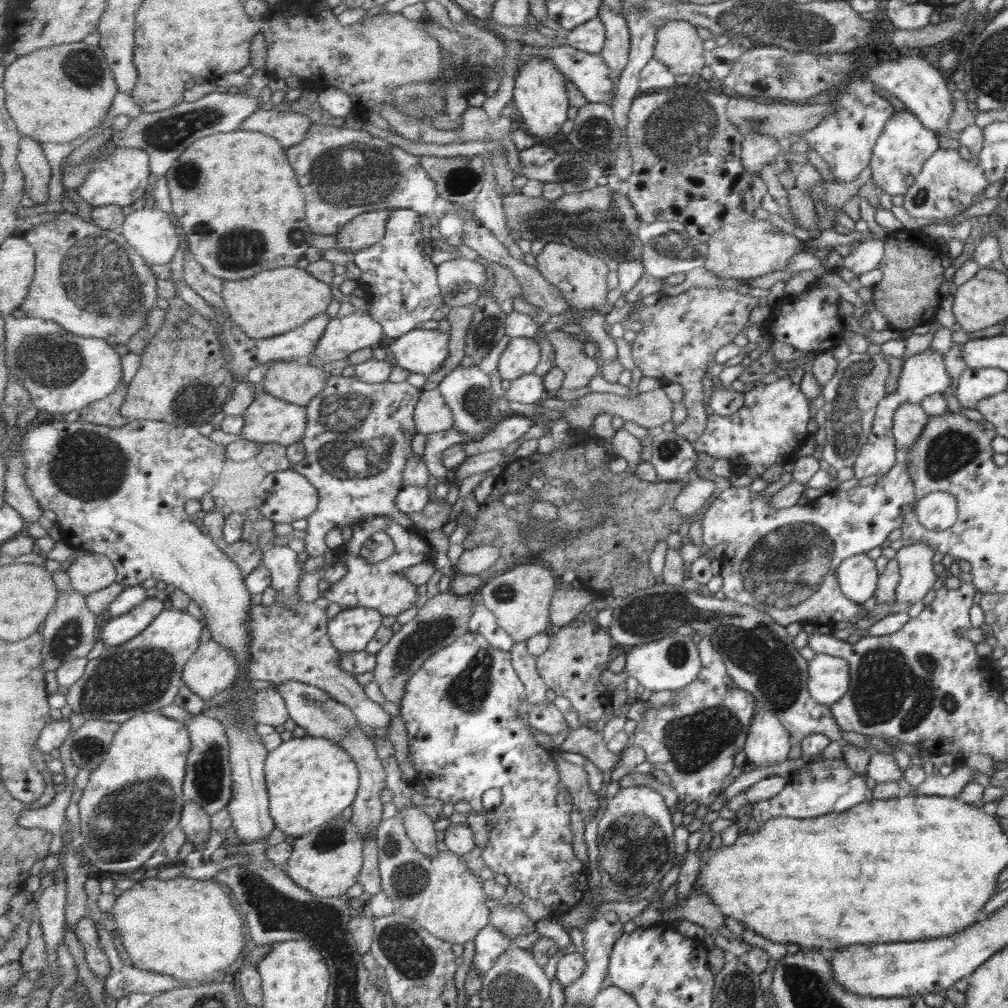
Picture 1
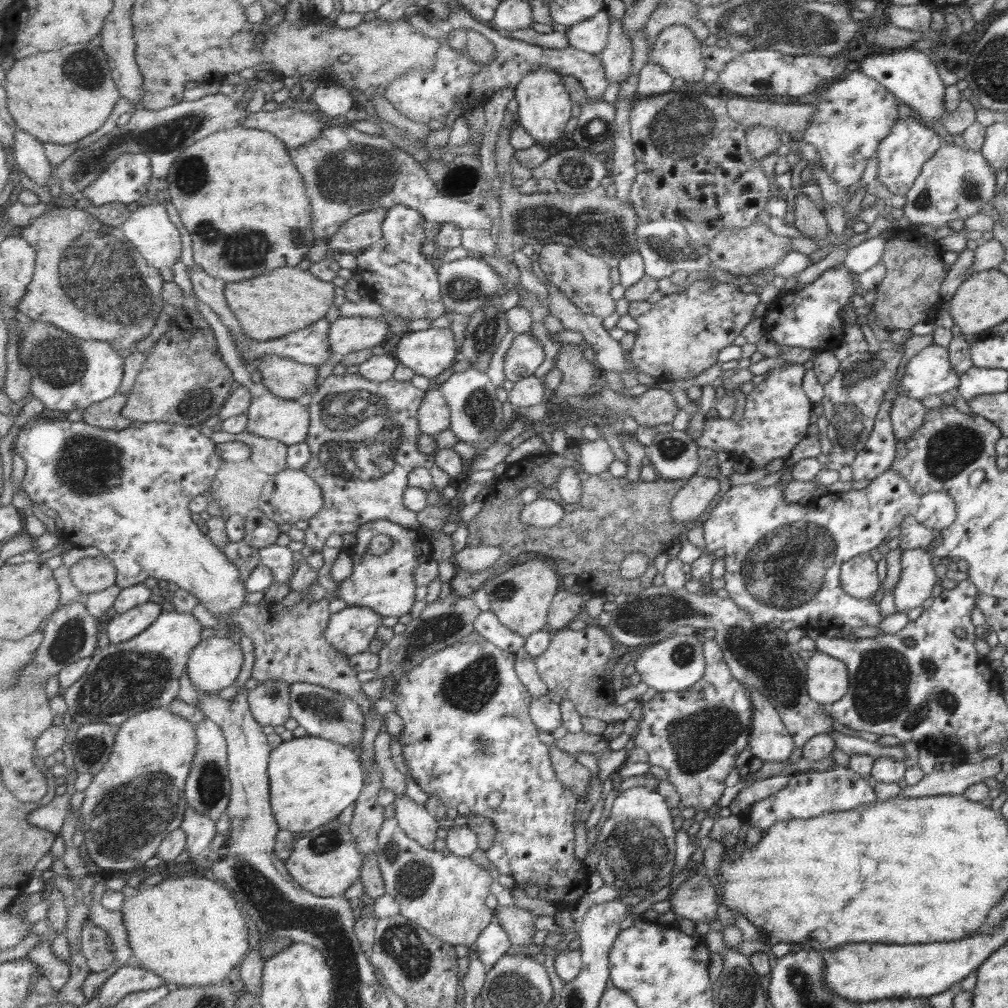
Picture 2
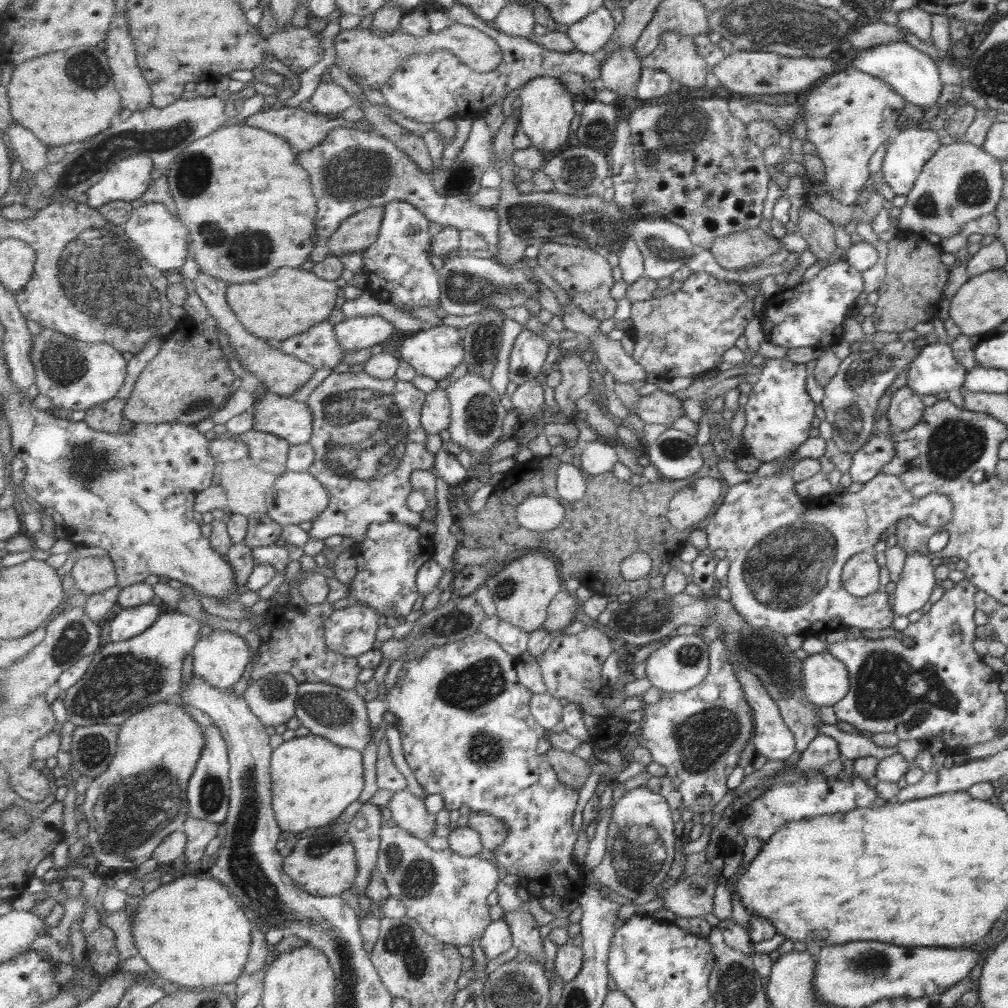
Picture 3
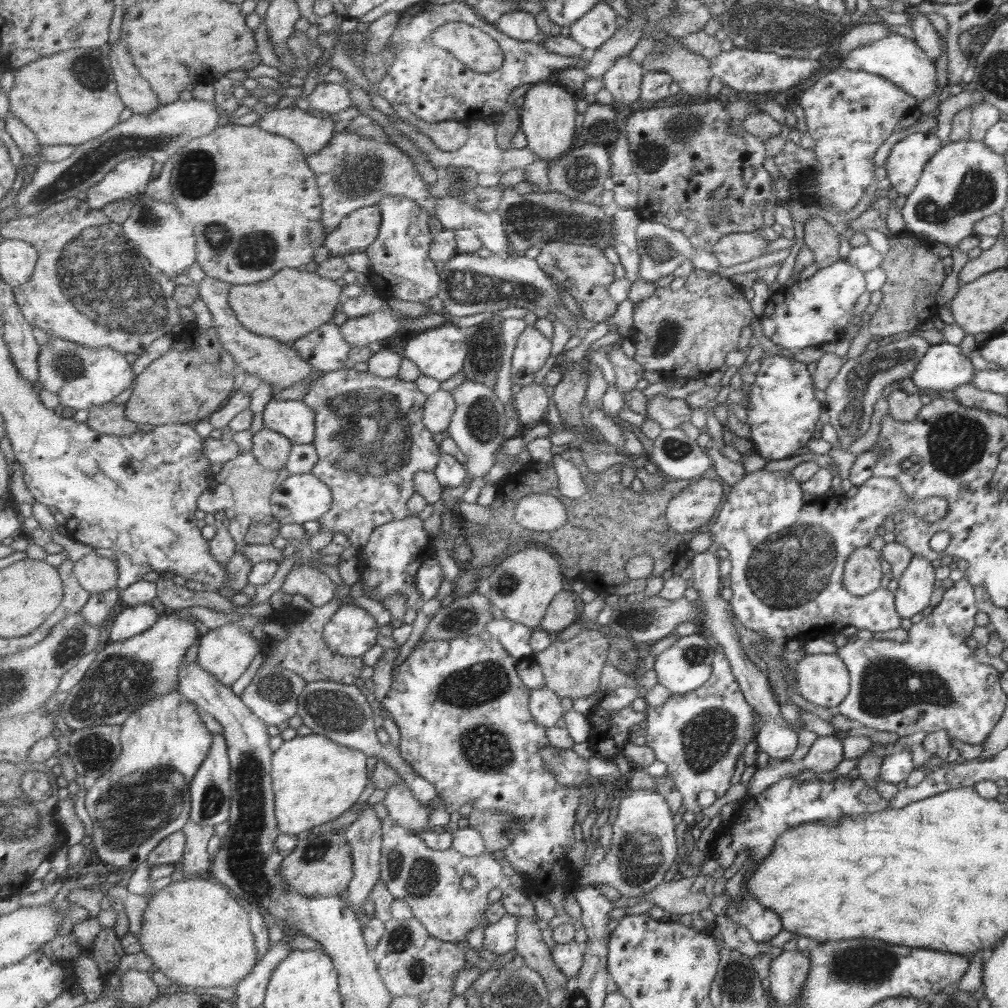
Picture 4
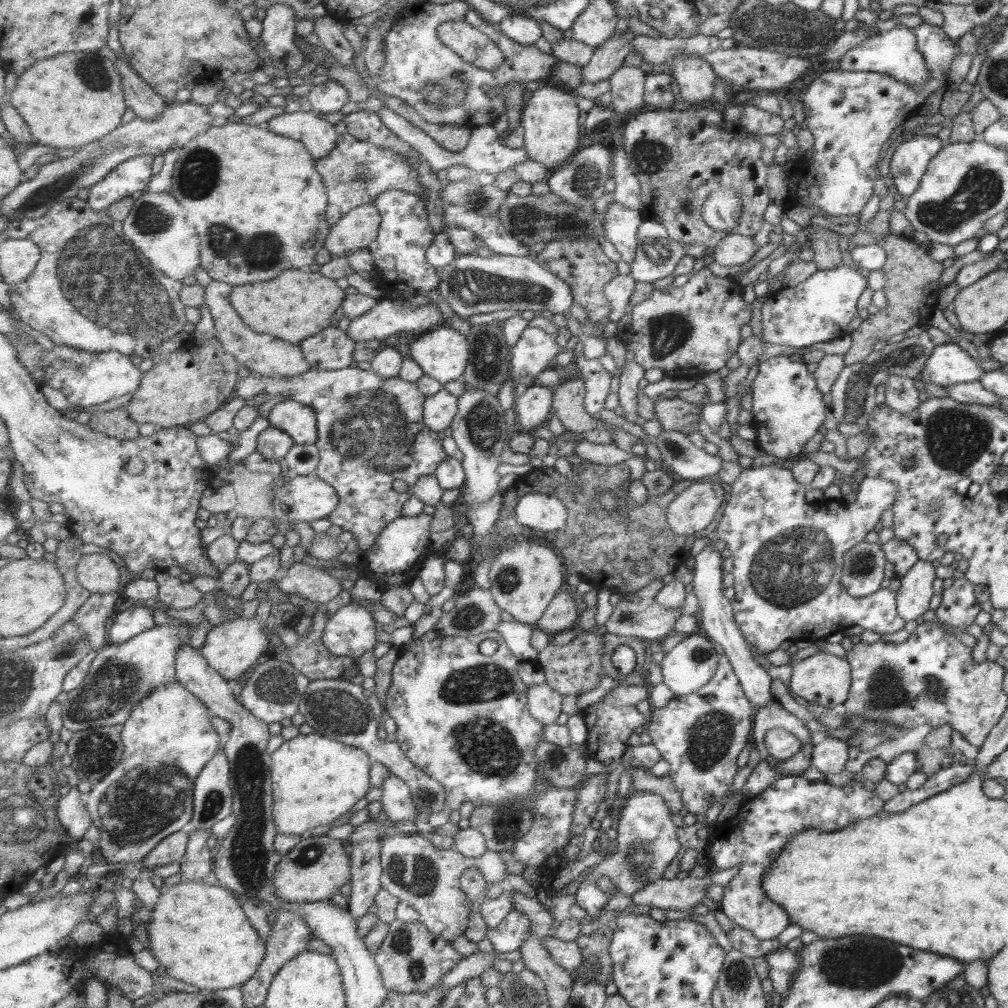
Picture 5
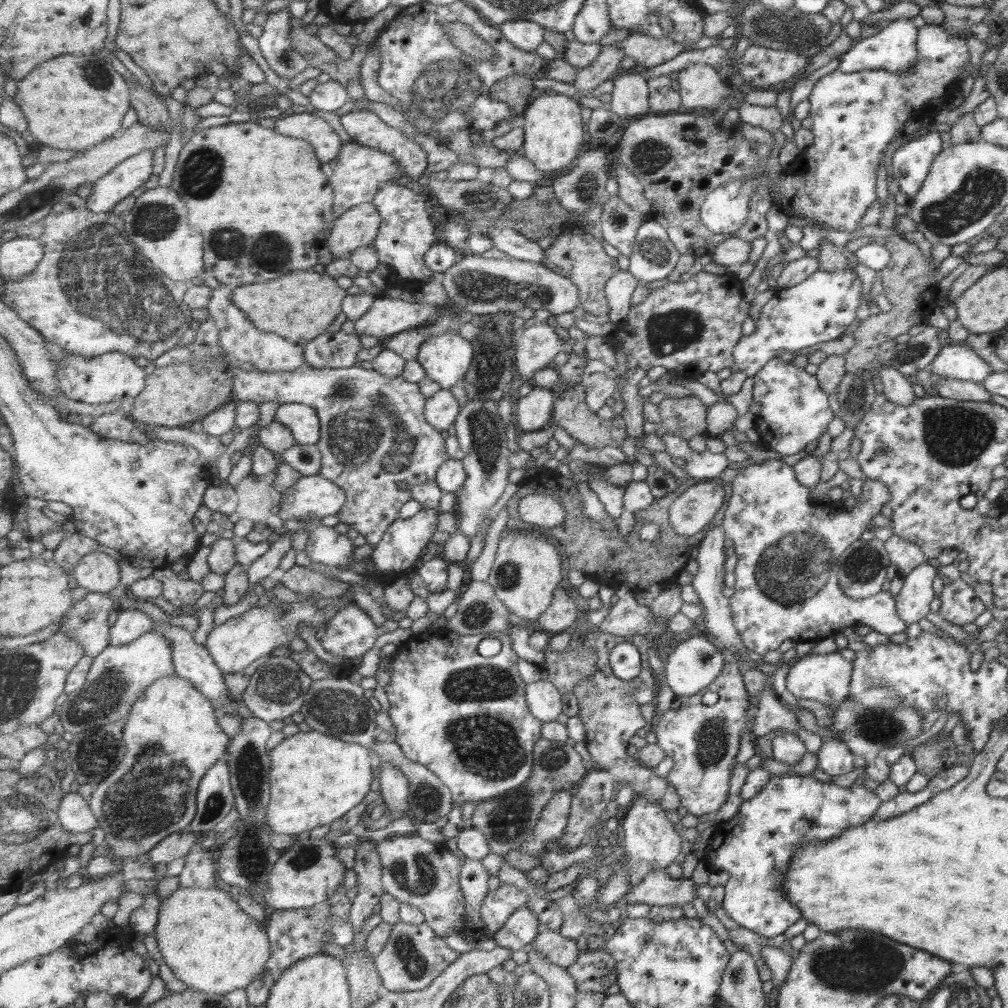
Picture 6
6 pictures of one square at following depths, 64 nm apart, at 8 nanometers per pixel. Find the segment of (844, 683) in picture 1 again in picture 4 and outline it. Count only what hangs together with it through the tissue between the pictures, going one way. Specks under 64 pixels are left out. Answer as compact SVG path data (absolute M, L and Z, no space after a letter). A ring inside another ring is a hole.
M806 654L792 676L796 694L817 706L834 710L848 694L848 671L836 654Z

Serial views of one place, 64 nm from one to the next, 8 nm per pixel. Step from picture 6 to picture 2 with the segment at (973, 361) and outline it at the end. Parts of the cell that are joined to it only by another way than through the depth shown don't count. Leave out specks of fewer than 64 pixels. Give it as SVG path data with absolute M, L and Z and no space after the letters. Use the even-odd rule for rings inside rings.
M931 343L909 359L904 366L899 393L921 400L957 387L959 374L951 367L947 347Z

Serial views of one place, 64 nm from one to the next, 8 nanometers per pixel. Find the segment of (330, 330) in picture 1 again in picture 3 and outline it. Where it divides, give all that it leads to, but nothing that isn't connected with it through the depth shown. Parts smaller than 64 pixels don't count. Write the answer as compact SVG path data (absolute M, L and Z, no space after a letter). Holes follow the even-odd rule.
M381 315L346 317L343 322L336 324L337 337L345 352L387 343L395 330L395 326Z

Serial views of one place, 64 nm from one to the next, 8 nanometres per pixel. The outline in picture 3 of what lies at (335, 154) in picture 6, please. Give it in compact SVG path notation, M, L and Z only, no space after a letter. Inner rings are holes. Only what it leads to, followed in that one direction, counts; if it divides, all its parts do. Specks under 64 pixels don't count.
M282 107L257 111L247 117L243 124L262 128L281 135L292 143L293 151L298 154L317 149L335 128L343 127L346 121L342 116L326 118L300 107Z

